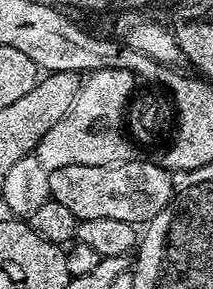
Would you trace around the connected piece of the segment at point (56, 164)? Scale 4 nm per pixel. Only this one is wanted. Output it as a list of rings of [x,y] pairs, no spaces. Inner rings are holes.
[[[97,70],[86,75],[73,108],[35,145],[33,156],[47,171],[69,168],[69,164],[115,166],[136,157],[135,147],[125,133],[125,111],[137,80],[125,70]]]

